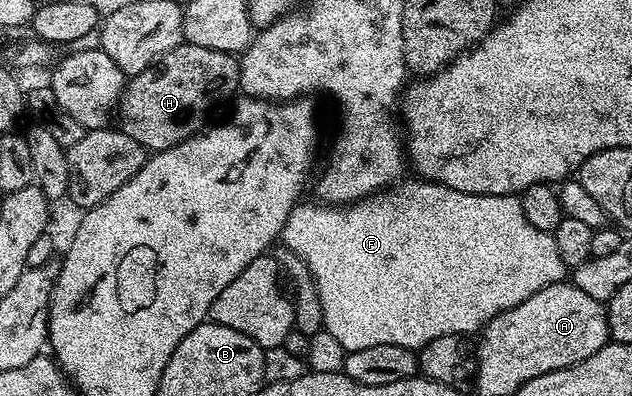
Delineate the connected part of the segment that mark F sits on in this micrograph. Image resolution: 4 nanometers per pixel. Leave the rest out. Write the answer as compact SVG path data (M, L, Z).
M403 179L383 191L341 206L331 206L325 202L315 202L316 204L299 202L292 210L292 214L288 214L288 222L284 222L281 243L286 243L283 244L285 251L296 254L301 267L311 272L323 307L322 327L340 342L345 353L364 350L368 346L404 346L420 350L428 342L444 338L444 334L457 336L466 336L471 334L470 332L478 334L498 312L508 310L512 306L520 306L520 302L532 298L532 294L536 294L541 288L546 288L549 284L561 284L567 279L568 269L557 253L553 235L537 229L529 222L524 214L522 201L517 195L481 196L452 190L434 180L413 179Z

